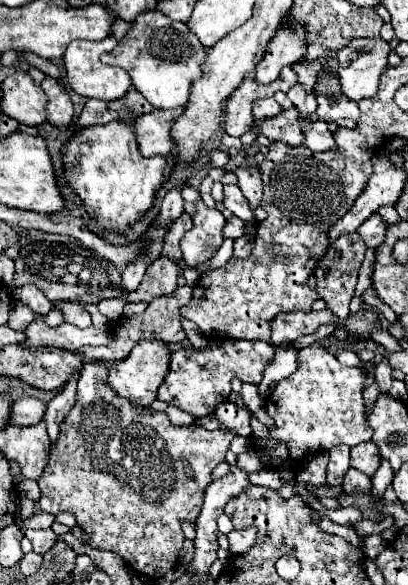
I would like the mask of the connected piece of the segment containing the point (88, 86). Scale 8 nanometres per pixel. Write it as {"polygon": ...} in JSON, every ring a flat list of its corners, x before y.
{"polygon":[[105,38,99,42,85,42,85,40,73,40,63,56,63,64,65,64,65,76,67,76,67,86,77,92,79,96,85,98,97,98,97,100,117,100,121,96,125,96,125,92,131,88,131,80,129,74,117,66,109,66,103,64,99,60,101,54,111,52,117,46,119,40,115,38]]}

